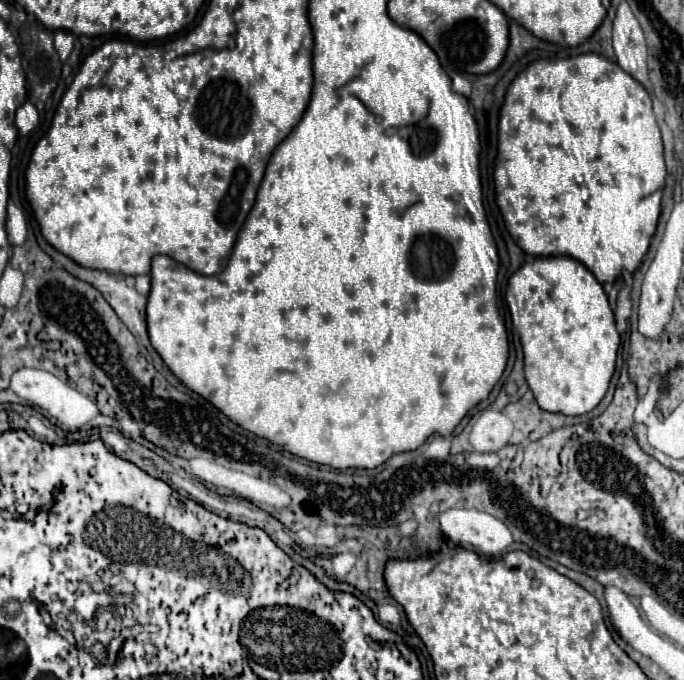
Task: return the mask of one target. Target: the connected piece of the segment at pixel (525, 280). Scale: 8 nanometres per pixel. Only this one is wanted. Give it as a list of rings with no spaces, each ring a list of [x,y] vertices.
[[[537,256],[535,260],[525,262],[509,278],[505,300],[513,327],[521,336],[524,375],[529,388],[535,394],[537,404],[547,412],[561,412],[567,416],[581,416],[591,412],[601,402],[601,398],[609,388],[621,340],[603,286],[575,258]]]

